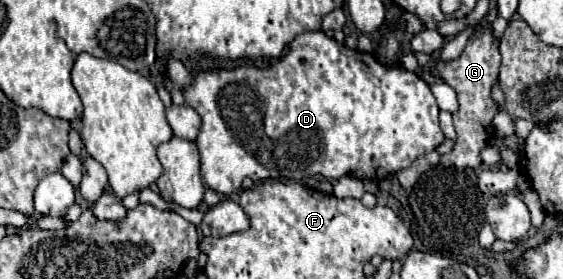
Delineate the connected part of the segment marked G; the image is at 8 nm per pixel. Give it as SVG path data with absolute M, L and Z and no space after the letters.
M480 24L478 30L470 36L464 52L456 60L436 60L430 66L430 72L438 78L442 78L448 86L452 86L458 94L458 110L452 114L454 128L456 128L456 142L454 148L448 154L442 154L440 162L444 166L456 166L456 168L480 168L480 152L492 142L494 138L494 126L492 118L498 114L498 104L492 98L492 86L498 84L498 68L500 68L500 50L498 40L492 34L490 24Z

